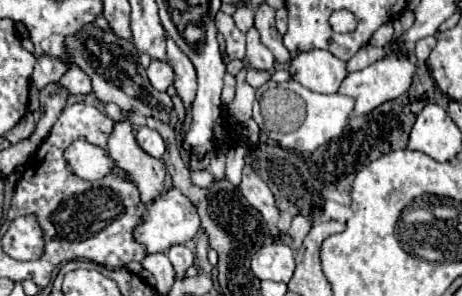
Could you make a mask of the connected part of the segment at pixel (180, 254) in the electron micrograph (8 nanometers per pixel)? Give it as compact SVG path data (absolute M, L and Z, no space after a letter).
M183 244L171 246L167 256L169 256L169 260L171 260L171 264L173 264L175 272L177 272L177 278L183 278L185 270L189 266L193 266L193 252L187 246L183 246Z

